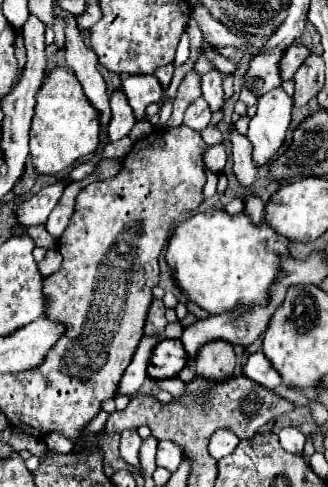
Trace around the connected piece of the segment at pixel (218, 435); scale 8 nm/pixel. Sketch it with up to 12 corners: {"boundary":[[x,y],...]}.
{"boundary":[[217,429],[209,441],[209,455],[223,459],[239,439],[229,429]]}

